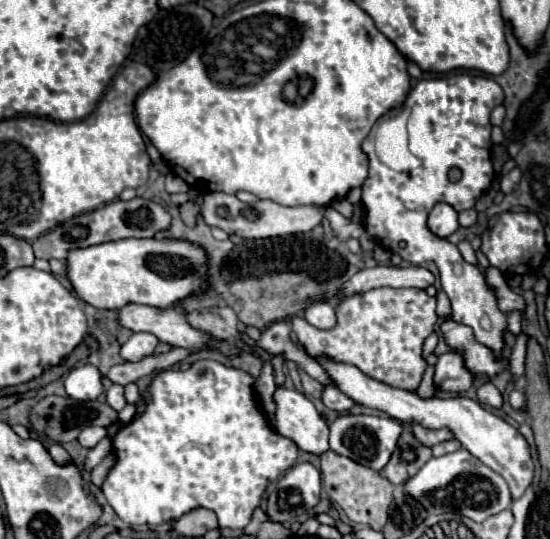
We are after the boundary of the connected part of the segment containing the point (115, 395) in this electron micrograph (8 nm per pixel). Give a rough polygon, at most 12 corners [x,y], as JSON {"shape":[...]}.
{"shape":[[123,386],[107,390],[107,402],[117,412],[125,408]]}

